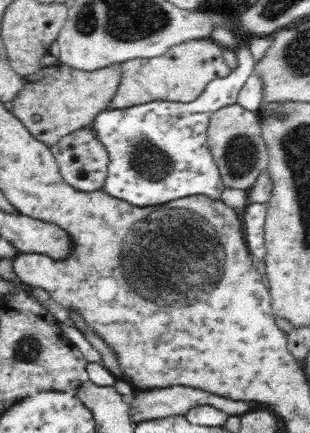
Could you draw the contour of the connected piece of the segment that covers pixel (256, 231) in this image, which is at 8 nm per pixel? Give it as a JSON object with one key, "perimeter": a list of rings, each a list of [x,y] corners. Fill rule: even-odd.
{"perimeter":[[[249,203],[249,207],[241,213],[243,233],[249,247],[249,253],[263,261],[267,253],[265,245],[265,223],[267,223],[267,205],[265,203]]]}

